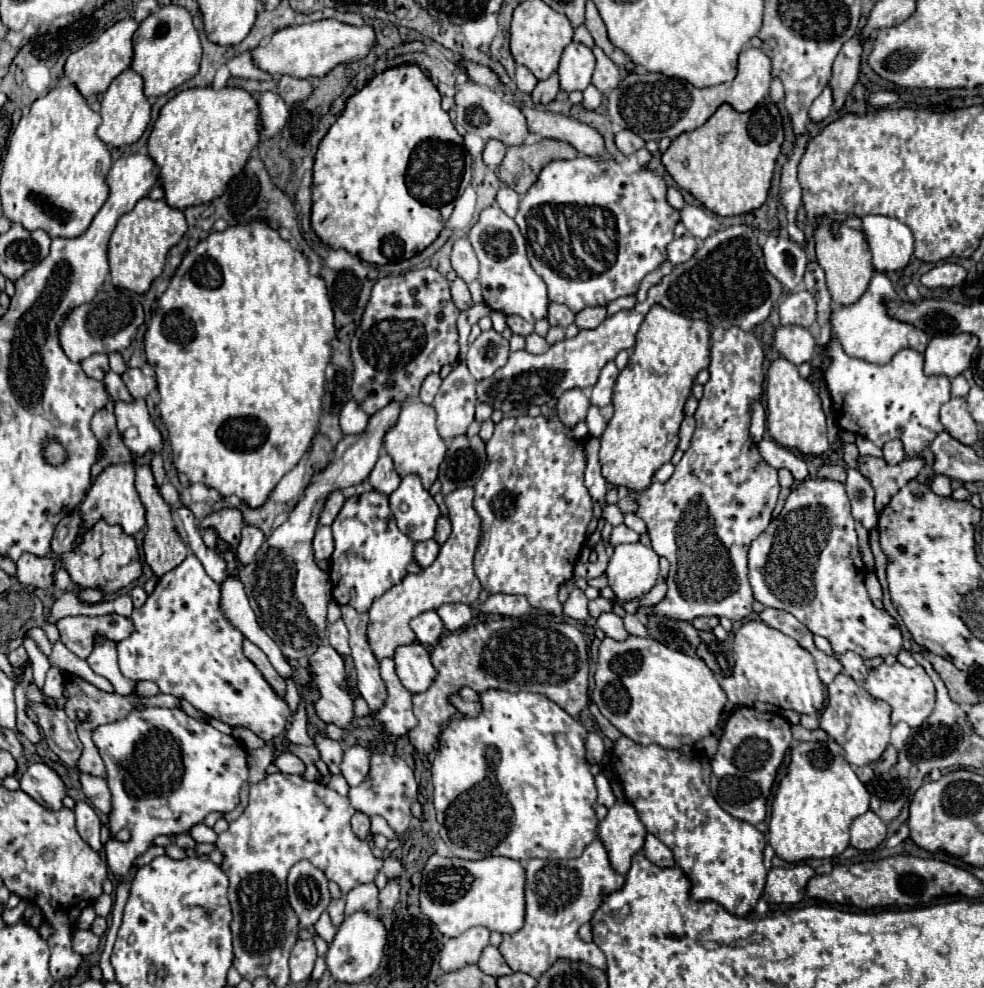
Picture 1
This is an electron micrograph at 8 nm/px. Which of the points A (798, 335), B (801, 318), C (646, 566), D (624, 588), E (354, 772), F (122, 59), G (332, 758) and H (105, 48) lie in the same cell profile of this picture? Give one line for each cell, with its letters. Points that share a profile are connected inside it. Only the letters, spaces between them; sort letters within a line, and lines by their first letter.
A
B
C D
E
F H
G

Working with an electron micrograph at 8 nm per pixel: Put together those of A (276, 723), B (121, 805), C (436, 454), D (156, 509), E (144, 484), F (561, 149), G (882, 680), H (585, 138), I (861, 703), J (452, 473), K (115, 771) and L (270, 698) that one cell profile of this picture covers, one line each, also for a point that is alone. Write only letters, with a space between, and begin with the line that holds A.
A L
B K
C
D E
F
G
H
I
J

